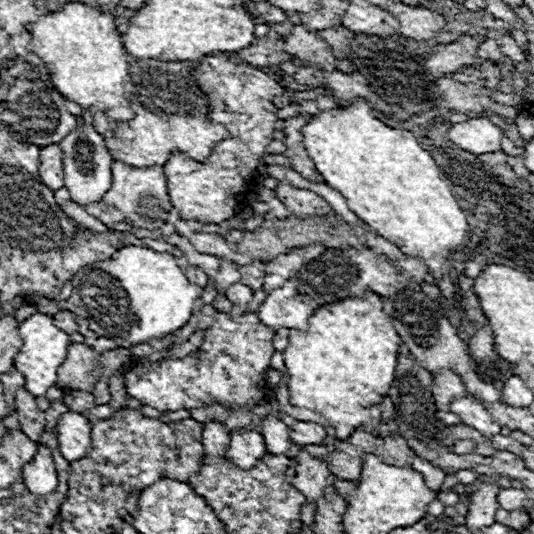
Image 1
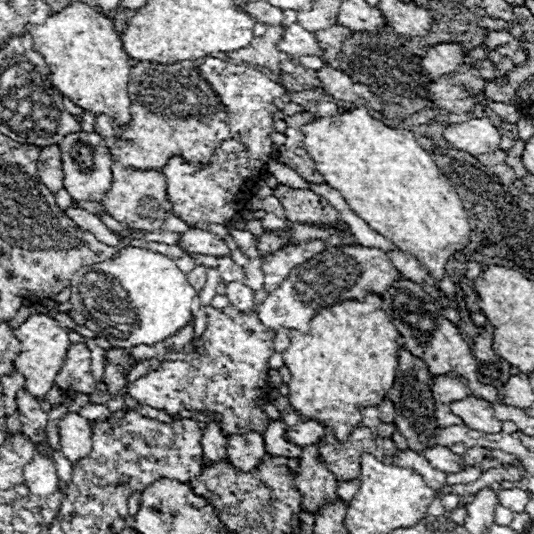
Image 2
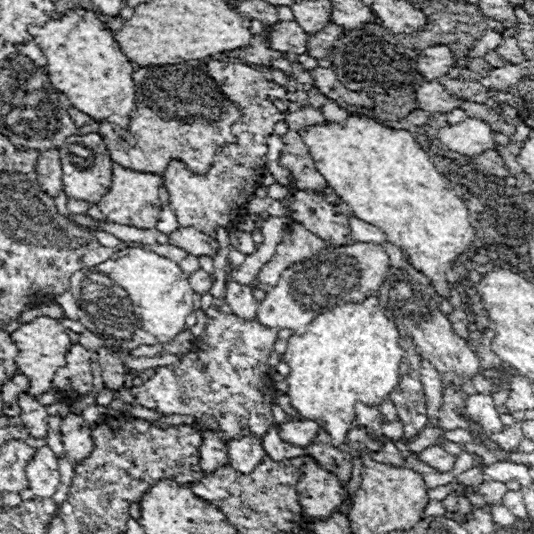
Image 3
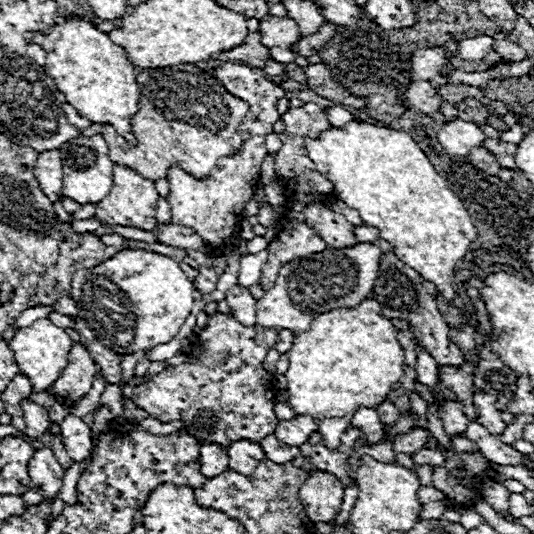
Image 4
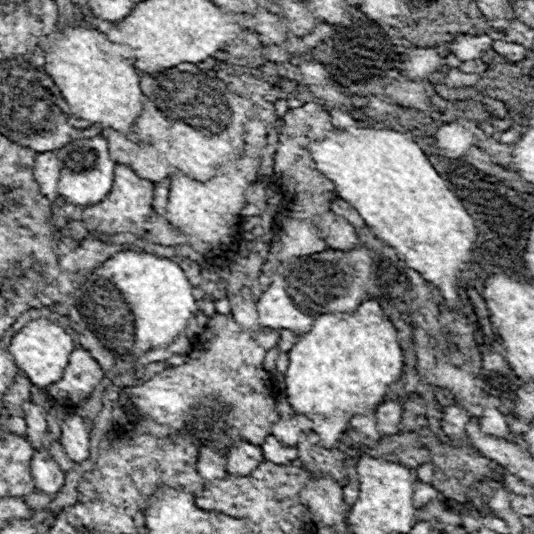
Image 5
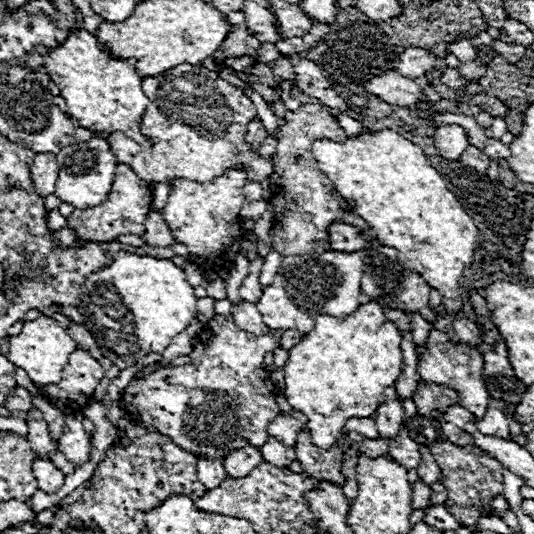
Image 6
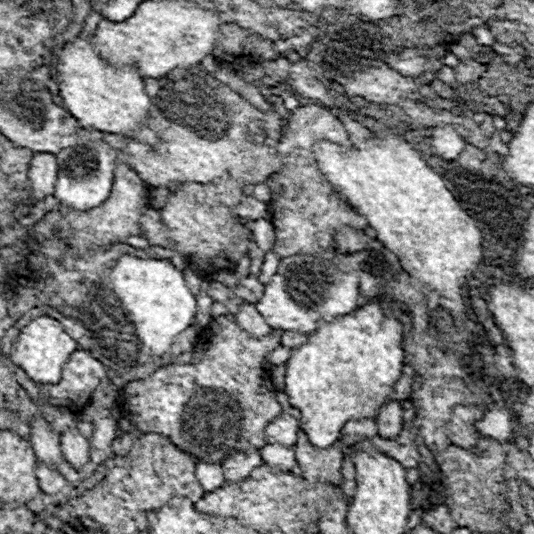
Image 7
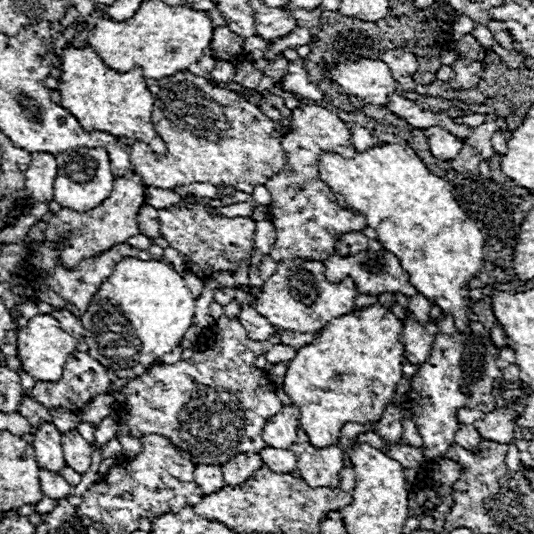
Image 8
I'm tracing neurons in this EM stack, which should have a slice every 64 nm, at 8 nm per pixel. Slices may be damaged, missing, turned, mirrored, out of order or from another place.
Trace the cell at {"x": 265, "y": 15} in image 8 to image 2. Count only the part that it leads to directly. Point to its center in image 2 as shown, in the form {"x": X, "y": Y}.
{"x": 325, "y": 13}

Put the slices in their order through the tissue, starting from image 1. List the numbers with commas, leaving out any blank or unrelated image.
1, 2, 3, 4, 5, 6, 7, 8

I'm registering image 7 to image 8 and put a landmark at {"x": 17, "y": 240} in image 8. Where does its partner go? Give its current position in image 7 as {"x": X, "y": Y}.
{"x": 17, "y": 240}

